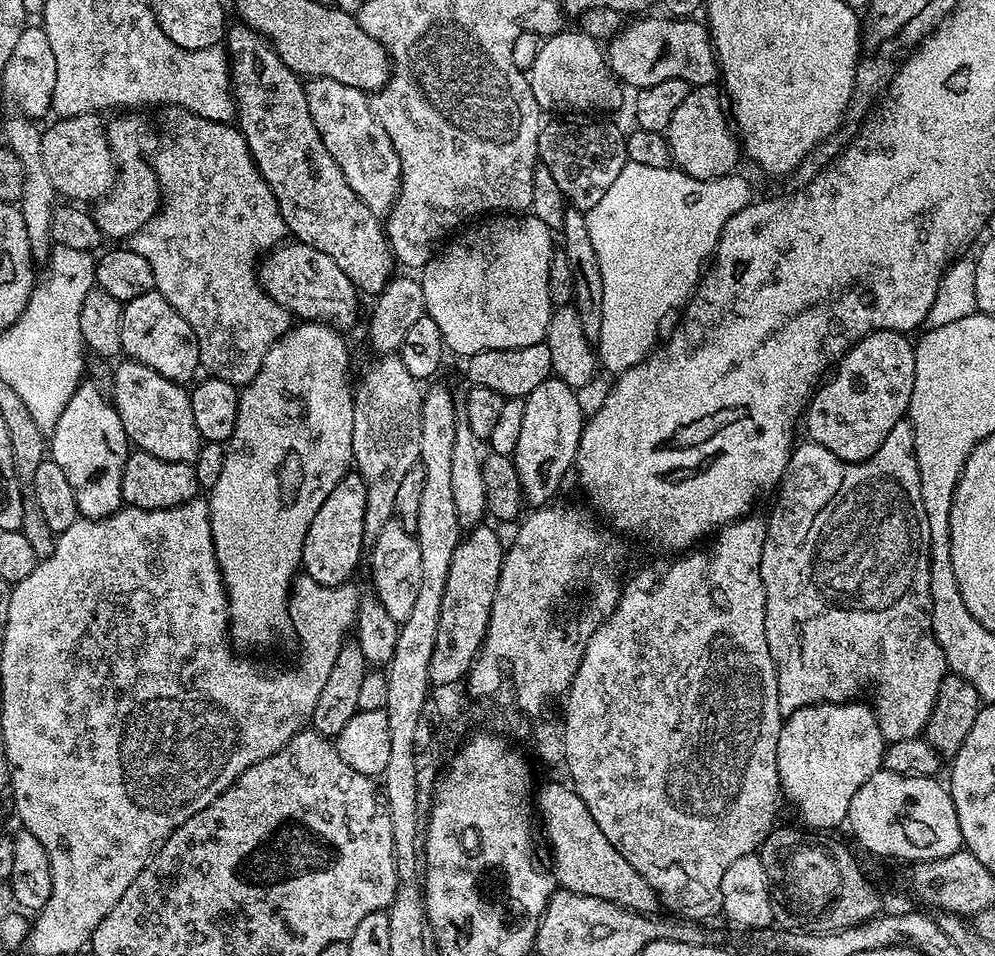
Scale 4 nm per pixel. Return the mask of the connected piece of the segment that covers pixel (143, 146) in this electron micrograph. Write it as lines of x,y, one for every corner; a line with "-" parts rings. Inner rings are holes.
116,114
111,127
124,128
124,164
122,160
122,178
117,179
112,191
107,196
97,199
91,209
94,222
102,230
109,241
124,242
134,235
155,212
159,212
162,203
160,199
160,183
156,171
152,169
149,157
144,157
144,151
152,144
152,128
143,120
140,114

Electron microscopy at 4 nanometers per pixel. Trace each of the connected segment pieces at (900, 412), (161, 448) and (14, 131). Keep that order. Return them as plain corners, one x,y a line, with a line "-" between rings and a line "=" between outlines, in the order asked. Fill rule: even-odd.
881,328
878,332
862,337
840,357
834,368
837,376
829,384
821,383
809,400
806,409
806,424
808,420
808,432
812,435
809,437
815,443
826,446
830,454
851,464
870,459
882,446
886,434
890,434
897,422
908,416
910,398
914,394
915,361
913,341
903,332
891,332
=
124,358
120,362
112,376
110,399
118,418
122,418
129,441
139,451
154,454
154,458
193,465
202,441
198,426
194,426
194,413
190,411
189,389
170,378
162,378
158,370
150,370
150,366
142,366
137,360
=
12,114
4,122
5,145
11,149
15,157
22,162
25,171
25,185
22,186
22,198
18,201
23,222
26,225
26,236
30,241
30,250
33,261
44,262
52,251
54,245
50,234
50,223
53,218
53,210
58,202
58,193
54,190
50,174
46,171
42,159
43,131
33,119
19,114

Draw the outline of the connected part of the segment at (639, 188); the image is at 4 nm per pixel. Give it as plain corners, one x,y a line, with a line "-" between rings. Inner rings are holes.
629,162
622,166
622,174
618,174
618,178
614,178
610,190
606,190
606,194
600,199
598,206
594,206
586,213
588,229
590,230
590,243
598,254
598,267
602,270
602,334
598,341
598,360
603,371
605,368
606,371
612,372
611,374
619,374
641,364
657,347
656,335
660,332
660,323
671,314
672,308
680,310
688,303
689,296
696,291
696,286
700,283
702,269
705,267
706,261
716,251
716,244
720,240
726,222
730,222
730,218
738,210
742,210
747,204
753,203
754,195
752,196
752,188
748,185
747,178
736,175
722,176
719,180
699,180
672,166
655,168
654,166
638,166

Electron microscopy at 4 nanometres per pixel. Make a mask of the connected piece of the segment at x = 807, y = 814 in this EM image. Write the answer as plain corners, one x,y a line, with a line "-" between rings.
860,703
811,704
781,723
778,738
780,790
783,799
796,804
801,818
809,824
809,829
836,828
839,824
843,825
848,818
850,802
854,802
854,794
858,794
864,784
873,783
875,776
872,775
881,771
886,741
876,721
875,712
867,703

